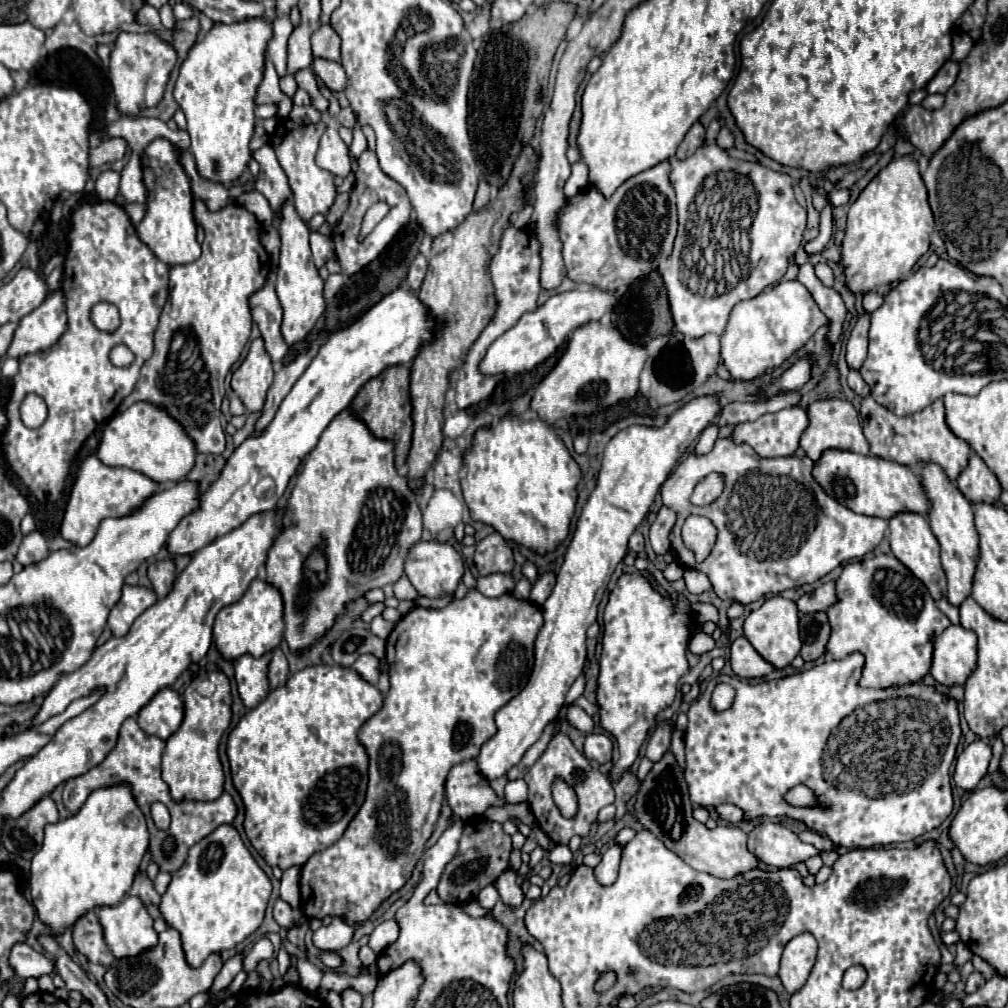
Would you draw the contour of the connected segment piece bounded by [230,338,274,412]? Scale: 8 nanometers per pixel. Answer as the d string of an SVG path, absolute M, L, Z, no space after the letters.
M256 338L250 346L246 360L232 374L232 390L240 396L250 412L260 412L266 402L266 392L272 384L274 372L270 356L266 356L264 340Z

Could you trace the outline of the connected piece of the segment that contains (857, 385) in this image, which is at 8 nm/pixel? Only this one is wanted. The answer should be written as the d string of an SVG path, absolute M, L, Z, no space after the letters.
M850 370L850 374L848 374L848 386L850 386L858 396L868 396L868 394L870 394L868 384L862 380L862 376L860 376L858 370Z

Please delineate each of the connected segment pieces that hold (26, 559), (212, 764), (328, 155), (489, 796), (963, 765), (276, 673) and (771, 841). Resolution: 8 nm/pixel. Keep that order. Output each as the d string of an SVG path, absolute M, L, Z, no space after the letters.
M32 532L32 534L24 536L24 540L20 544L20 550L16 554L16 560L22 566L30 566L30 564L36 564L36 562L44 560L48 554L50 552L48 552L48 546L46 546L46 538L40 532Z
M207 672L193 678L190 686L184 690L184 722L166 740L166 750L162 756L162 778L170 786L174 800L216 800L224 790L224 770L218 758L218 744L224 730L230 726L232 720L232 690L230 680L222 672Z
M328 122L326 132L320 138L320 148L316 154L316 164L340 178L344 178L350 172L350 156L348 146L338 134L338 124Z
M476 760L460 762L448 772L444 794L452 812L458 814L464 822L482 816L488 806L500 804L488 780L478 774Z
M974 740L970 746L966 746L962 754L956 758L956 770L954 770L956 786L964 790L976 788L976 784L984 778L988 770L990 758L992 758L990 744L982 740Z
M280 648L274 650L272 662L270 662L270 672L268 672L268 680L270 680L270 688L278 688L280 684L284 684L288 678L288 660L282 654Z
M762 822L752 830L748 834L748 848L768 868L790 868L820 854L820 850L804 844L792 830L774 822Z

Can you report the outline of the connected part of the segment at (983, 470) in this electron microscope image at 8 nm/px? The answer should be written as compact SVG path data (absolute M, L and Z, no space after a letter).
M972 454L968 466L956 478L956 486L970 502L994 504L1000 498L1000 482L978 454Z

